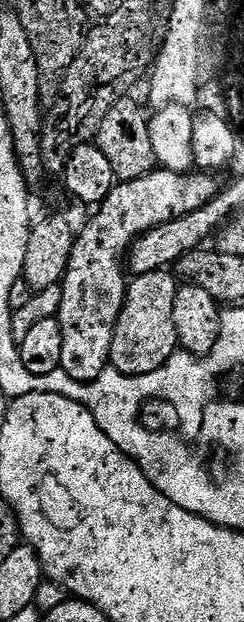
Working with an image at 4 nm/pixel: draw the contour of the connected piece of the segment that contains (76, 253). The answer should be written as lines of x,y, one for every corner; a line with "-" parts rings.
156,168
141,178
116,183
101,203
101,211
107,216
107,244
101,237
80,232
76,235
59,296
67,300
67,288
71,288
71,292
95,292
95,300
103,300
99,292
107,292
107,288
111,288
111,280
115,280
115,272
111,272
111,268
123,264
124,254
126,257
139,235
201,209
217,195
217,187
210,180
210,175
193,175

